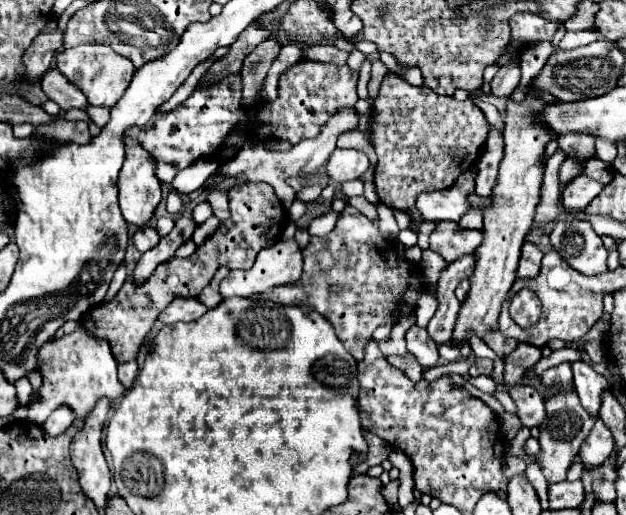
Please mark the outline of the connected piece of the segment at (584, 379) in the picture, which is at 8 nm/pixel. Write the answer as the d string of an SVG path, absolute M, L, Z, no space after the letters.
M573 361L573 383L575 383L575 391L581 399L581 405L593 415L597 417L599 413L599 405L601 405L601 391L609 387L609 381L595 373L593 367L589 363L583 361Z

